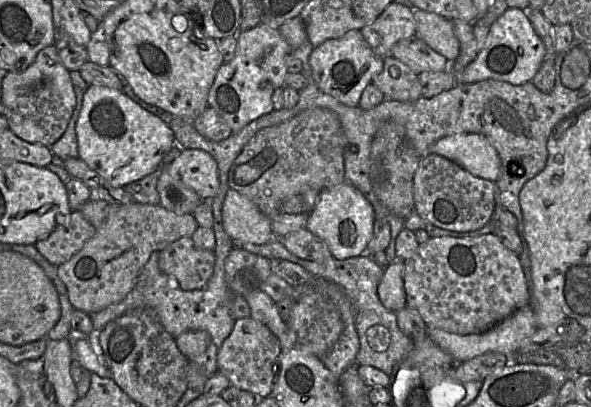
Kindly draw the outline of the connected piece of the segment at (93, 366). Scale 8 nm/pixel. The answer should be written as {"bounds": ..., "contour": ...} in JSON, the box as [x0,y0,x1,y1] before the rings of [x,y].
{"bounds":[72,335,112,378],"contour":[[[96,335],[76,340],[72,352],[73,359],[78,361],[84,370],[96,373],[102,378],[112,377]]]}

